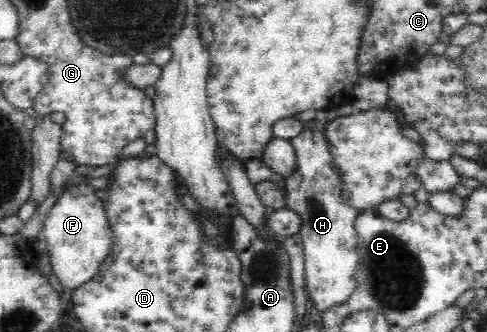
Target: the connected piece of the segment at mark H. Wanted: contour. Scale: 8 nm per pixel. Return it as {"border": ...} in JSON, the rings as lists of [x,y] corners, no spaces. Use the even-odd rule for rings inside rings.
{"border":[[[304,128],[298,137],[291,140],[291,144],[296,152],[296,173],[284,181],[284,197],[287,208],[296,212],[302,219],[300,237],[306,260],[304,263],[305,291],[310,297],[312,305],[316,307],[316,311],[323,314],[346,303],[355,292],[357,286],[355,273],[360,259],[357,253],[357,234],[354,221],[359,213],[340,201],[339,181],[334,173],[334,166],[322,131],[318,131],[318,128],[313,130]]]}

